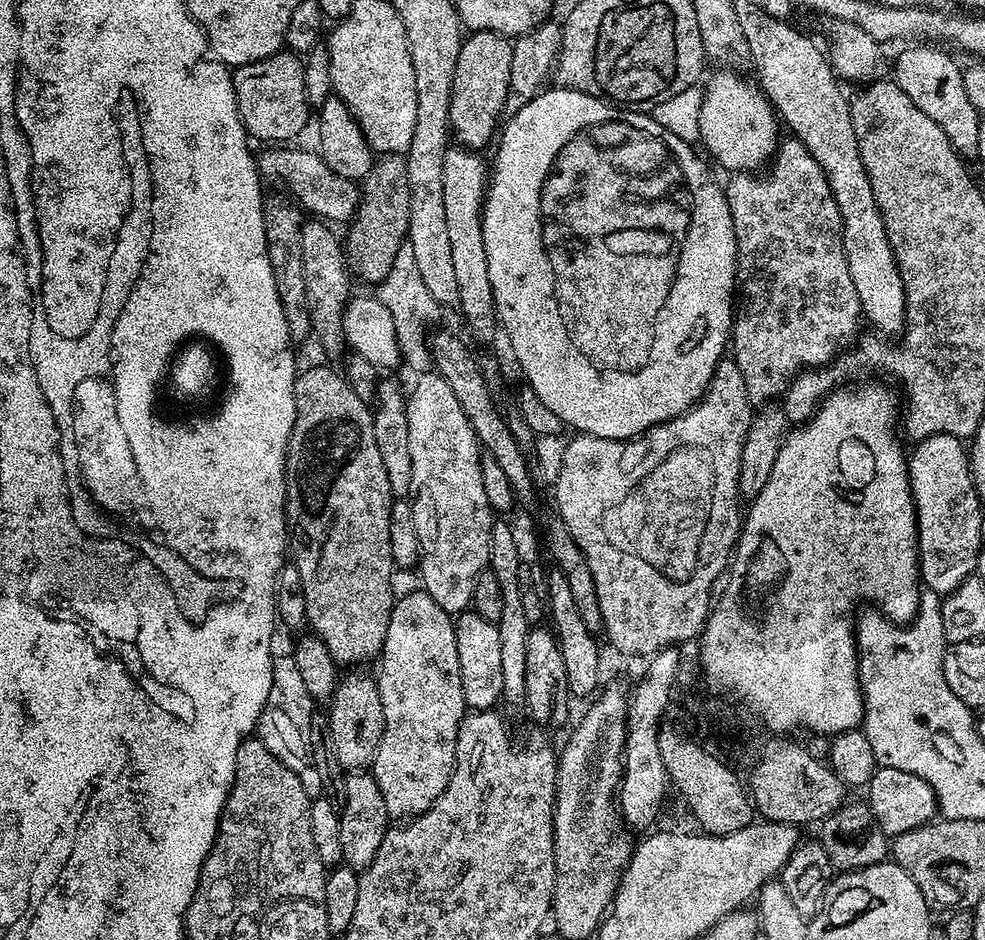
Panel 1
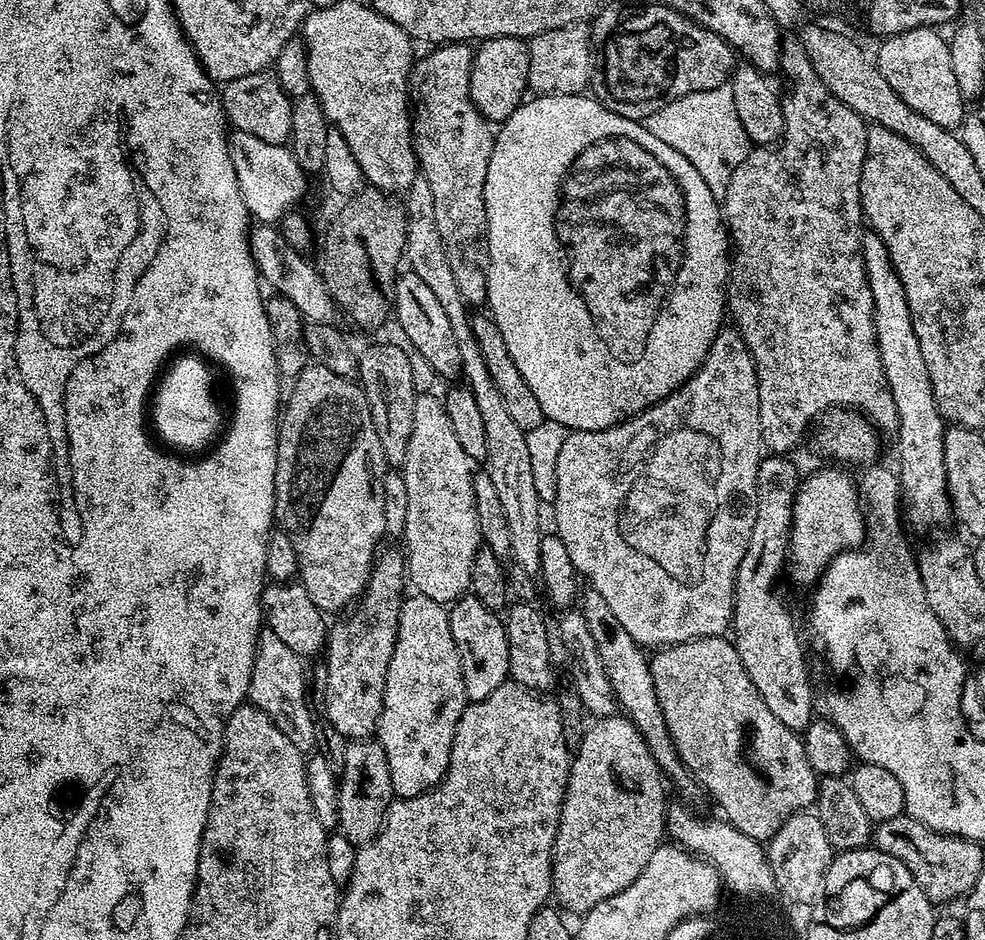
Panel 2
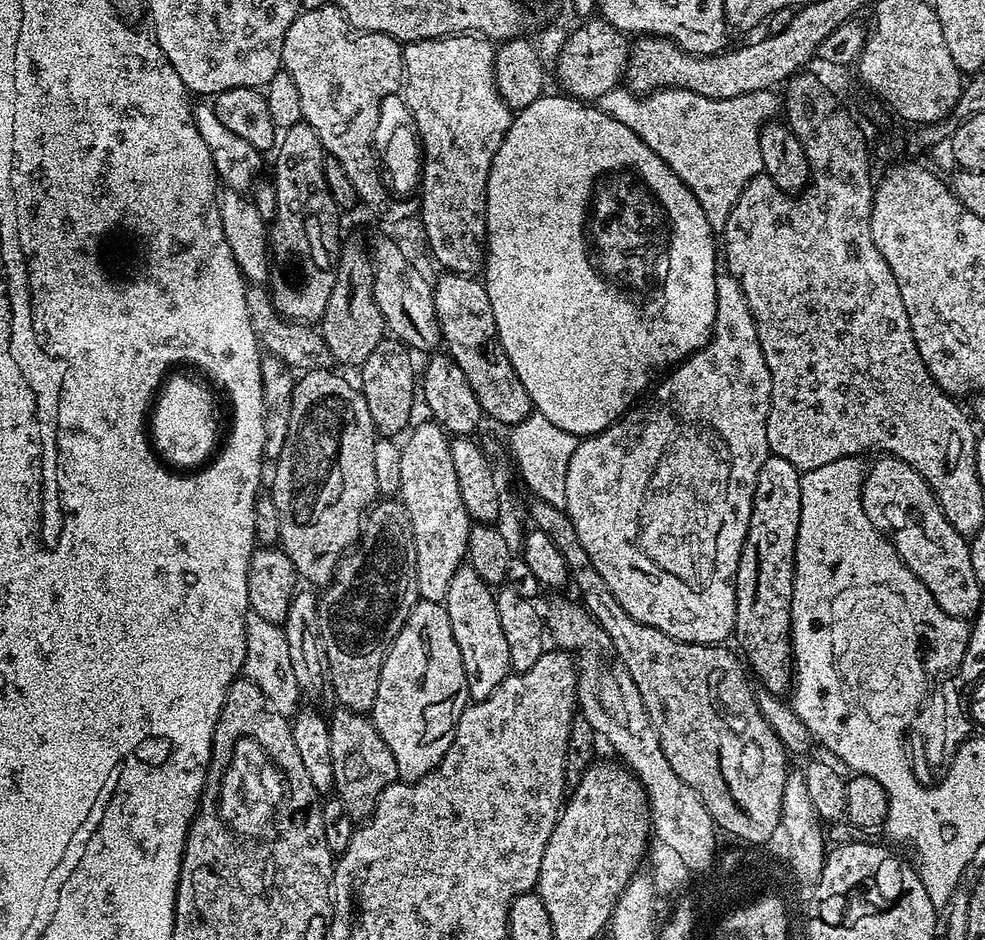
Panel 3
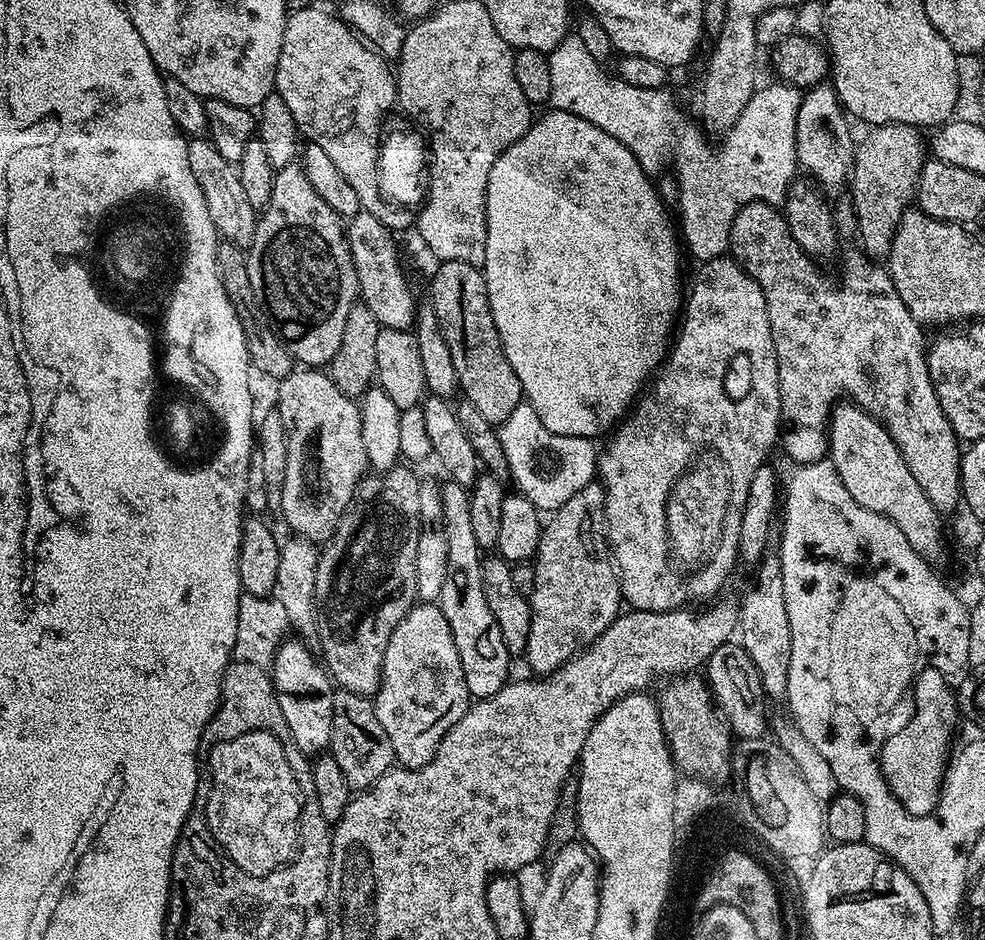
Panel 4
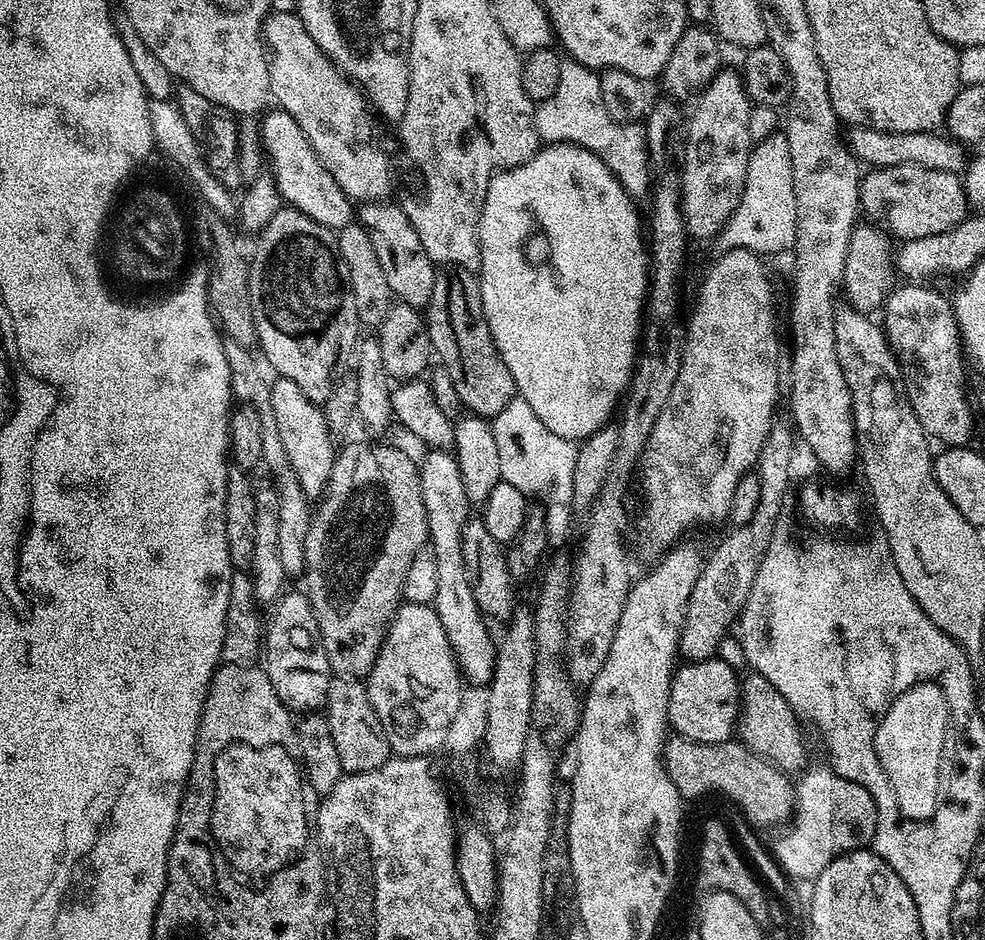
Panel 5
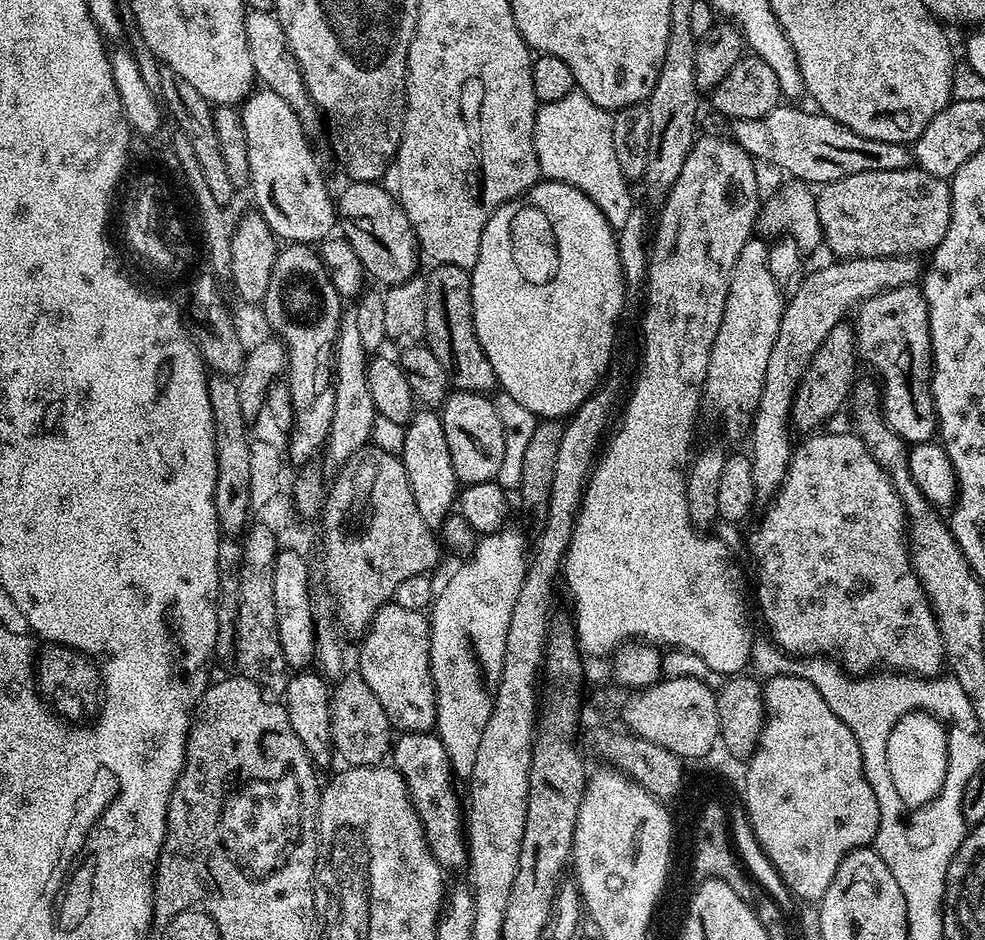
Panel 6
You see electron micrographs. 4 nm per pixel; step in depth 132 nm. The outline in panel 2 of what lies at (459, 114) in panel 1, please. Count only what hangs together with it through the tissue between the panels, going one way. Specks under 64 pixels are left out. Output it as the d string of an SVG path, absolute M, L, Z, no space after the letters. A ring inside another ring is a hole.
M495 36L483 41L472 53L470 70L470 98L474 106L489 122L503 122L525 103L530 58L528 45L518 36Z

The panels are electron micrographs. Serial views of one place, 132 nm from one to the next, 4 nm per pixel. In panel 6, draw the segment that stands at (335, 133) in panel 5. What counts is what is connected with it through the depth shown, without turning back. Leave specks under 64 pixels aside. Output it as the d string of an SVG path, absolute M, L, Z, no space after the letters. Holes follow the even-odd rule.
M249 11L244 17L246 26L246 42L250 46L250 62L254 62L256 80L265 88L269 88L278 98L282 98L298 114L300 123L311 126L318 120L318 109L308 96L304 79L300 76L300 67L286 42L286 34L282 30L280 20L272 12Z

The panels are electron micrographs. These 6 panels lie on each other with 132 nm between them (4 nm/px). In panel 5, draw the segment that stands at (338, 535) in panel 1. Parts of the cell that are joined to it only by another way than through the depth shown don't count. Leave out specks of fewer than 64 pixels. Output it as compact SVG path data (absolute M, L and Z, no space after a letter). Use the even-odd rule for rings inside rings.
M283 378L273 379L270 402L274 406L274 418L278 421L278 438L282 438L282 446L286 446L286 458L290 458L290 466L294 474L298 474L302 490L310 498L323 496L338 451L337 445L332 445L334 434L328 428L323 407L310 402L294 382Z

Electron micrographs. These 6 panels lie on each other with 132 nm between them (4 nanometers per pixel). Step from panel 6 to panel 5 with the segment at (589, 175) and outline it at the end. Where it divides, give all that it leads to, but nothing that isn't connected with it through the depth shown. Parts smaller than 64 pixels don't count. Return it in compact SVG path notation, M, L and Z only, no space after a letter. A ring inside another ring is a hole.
M571 58L562 59L562 74L554 94L550 98L539 101L536 104L536 125L538 134L544 144L577 144L602 158L606 166L618 178L618 182L626 190L626 194L633 198L641 198L648 192L648 138L643 123L616 123L614 118L607 113L603 105L602 94L599 92L599 75L593 69L582 66L578 61Z

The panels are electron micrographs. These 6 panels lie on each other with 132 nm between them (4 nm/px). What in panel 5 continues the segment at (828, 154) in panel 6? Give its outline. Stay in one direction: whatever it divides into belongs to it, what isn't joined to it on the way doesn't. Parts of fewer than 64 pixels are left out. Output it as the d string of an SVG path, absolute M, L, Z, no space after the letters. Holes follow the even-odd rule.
M849 127L846 132L846 143L852 149L853 156L860 161L861 165L871 166L872 168L889 168L890 166L902 166L903 164L917 164L926 166L926 170L946 170L957 174L963 173L968 167L969 157L964 156L966 150L963 143L949 138L939 131L934 132L883 132L873 128Z

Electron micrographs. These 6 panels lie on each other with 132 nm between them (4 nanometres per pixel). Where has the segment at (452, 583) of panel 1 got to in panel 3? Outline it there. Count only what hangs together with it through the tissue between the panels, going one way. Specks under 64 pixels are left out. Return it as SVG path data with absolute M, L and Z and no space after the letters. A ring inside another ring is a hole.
M435 422L418 424L407 433L408 441L403 441L400 450L402 486L398 499L406 506L414 530L420 599L443 602L450 590L450 578L454 578L468 555L468 535L473 521L468 519L466 506L462 506L462 493L458 491L458 478L450 459L449 434Z

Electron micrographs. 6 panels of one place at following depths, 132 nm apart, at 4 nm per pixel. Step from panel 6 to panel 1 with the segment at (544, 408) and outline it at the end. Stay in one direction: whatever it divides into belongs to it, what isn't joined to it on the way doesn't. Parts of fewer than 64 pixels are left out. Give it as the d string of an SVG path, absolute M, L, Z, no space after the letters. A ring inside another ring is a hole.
M559 86L541 91L519 107L512 117L507 117L508 125L506 120L499 133L495 145L496 169L490 172L482 213L486 258L490 282L494 286L499 327L510 338L519 371L524 371L528 379L525 380L527 387L532 388L534 394L554 410L554 414L558 414L564 425L569 429L576 428L572 430L580 434L631 440L695 408L716 375L720 361L725 359L732 334L734 293L738 281L736 231L724 188L716 185L715 178L708 173L705 157L699 151L696 153L693 145L678 138L678 134L670 134L670 130L647 111L625 110L599 96Z

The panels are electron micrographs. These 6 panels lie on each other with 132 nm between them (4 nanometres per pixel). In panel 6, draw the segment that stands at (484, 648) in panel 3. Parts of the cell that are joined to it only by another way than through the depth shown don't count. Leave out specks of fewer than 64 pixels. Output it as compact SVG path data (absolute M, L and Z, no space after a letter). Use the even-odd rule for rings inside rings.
M413 411L412 419L404 429L404 445L399 457L406 466L406 478L410 482L410 490L414 490L414 502L418 505L418 514L422 514L426 526L430 526L433 530L439 529L458 500L458 481L454 474L454 462L450 462L450 446L446 446L446 430L440 421L439 411Z

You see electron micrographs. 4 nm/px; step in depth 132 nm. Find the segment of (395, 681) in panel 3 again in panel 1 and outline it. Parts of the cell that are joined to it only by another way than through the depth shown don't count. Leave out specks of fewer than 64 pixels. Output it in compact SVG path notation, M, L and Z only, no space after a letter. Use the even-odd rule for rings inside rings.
M426 591L408 592L401 600L399 597L392 606L390 626L386 626L386 642L378 657L379 664L380 676L376 685L382 698L384 733L370 771L378 782L389 817L396 822L407 822L426 812L444 793L456 768L456 739L466 715L466 705L458 670L458 642L453 617L442 610Z

